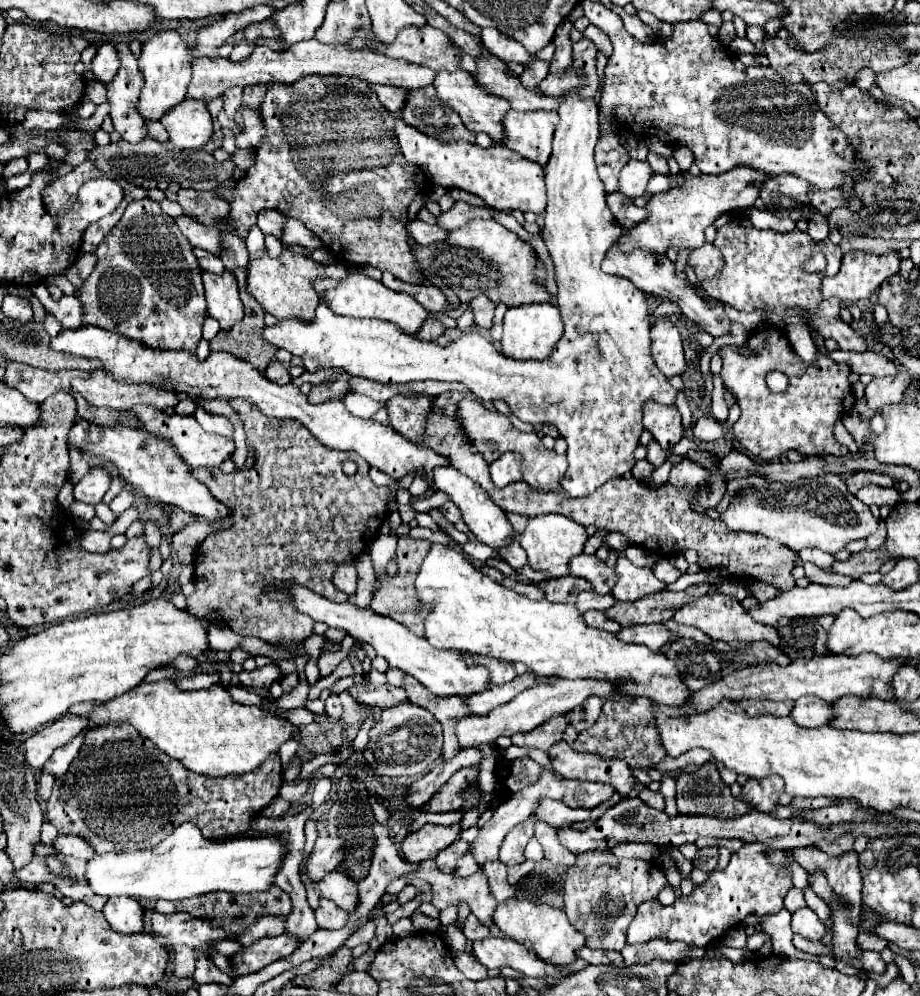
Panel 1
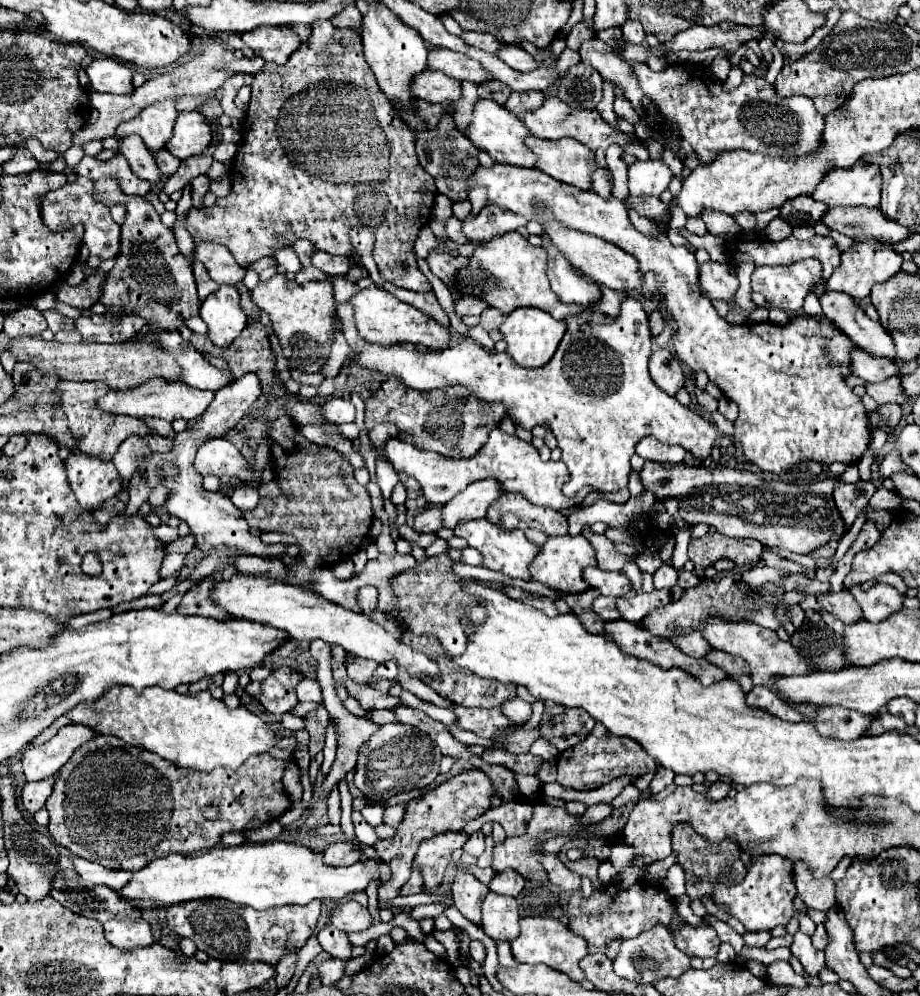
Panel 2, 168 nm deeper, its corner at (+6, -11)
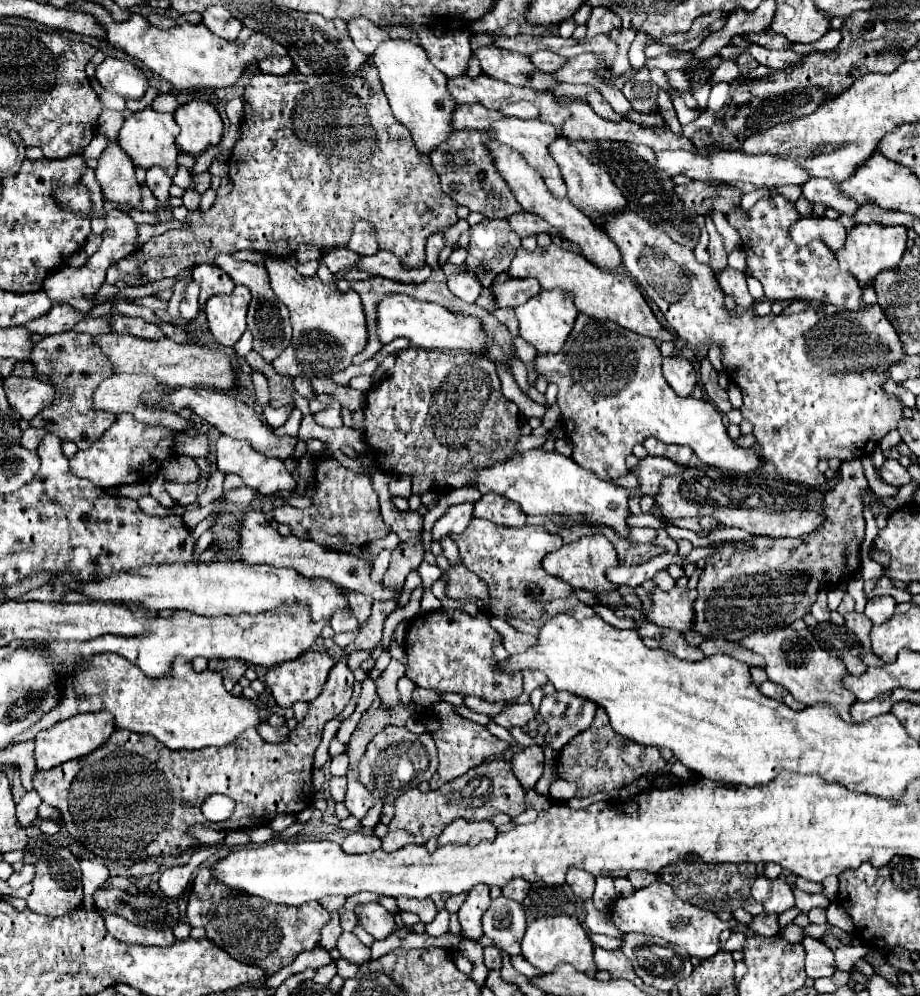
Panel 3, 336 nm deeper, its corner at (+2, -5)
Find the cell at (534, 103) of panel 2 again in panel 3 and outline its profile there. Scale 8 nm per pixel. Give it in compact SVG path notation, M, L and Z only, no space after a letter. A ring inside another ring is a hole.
M530 101L508 103L500 109L500 113L506 117L518 117L518 119L538 119L538 107Z

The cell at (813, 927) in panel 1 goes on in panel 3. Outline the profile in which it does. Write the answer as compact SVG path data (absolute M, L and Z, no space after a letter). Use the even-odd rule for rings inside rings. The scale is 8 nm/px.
M806 937L802 945L806 949L806 975L808 977L820 979L820 977L834 975L836 967L834 967L832 949L828 949L822 941L812 939L812 937Z

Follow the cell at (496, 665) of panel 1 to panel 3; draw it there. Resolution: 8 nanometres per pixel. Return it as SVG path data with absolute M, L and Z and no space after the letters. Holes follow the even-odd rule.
M458 609L420 613L408 621L404 643L408 655L406 677L424 689L474 695L488 703L514 703L522 695L522 673L498 673L490 665L490 657L494 657L492 641L500 641L500 637L482 611L476 617Z

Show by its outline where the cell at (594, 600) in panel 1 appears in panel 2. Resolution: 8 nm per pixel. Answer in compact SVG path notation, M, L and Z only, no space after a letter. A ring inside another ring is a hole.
M598 597L594 601L594 613L600 615L604 621L620 619L618 609L616 609L616 597Z

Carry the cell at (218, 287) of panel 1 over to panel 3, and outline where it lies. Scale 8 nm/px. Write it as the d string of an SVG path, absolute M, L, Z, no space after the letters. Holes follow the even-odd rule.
M236 285L228 295L214 295L206 301L206 317L210 333L220 345L234 347L246 331L246 311L250 305L250 289Z

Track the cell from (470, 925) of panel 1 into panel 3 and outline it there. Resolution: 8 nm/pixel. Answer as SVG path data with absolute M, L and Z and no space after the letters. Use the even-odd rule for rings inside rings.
M484 947L484 965L488 969L500 969L500 963L502 963L502 959L500 959L498 949L496 947Z

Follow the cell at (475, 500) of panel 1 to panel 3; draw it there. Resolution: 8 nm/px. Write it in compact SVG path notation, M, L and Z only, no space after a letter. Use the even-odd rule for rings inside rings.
M473 518L463 533L452 534L450 539L456 541L462 563L486 581L492 599L490 609L494 615L506 617L506 613L510 613L524 621L536 619L550 599L568 597L572 593L570 585L558 577L548 575L540 565L546 553L562 547L562 537L556 533L550 535L544 527L524 525L522 529L516 529L498 526L486 519Z

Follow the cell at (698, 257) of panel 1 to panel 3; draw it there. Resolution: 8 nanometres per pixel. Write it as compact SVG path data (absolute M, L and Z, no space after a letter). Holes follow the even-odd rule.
M726 267L716 273L716 279L722 285L724 293L734 297L736 303L740 303L740 307L750 307L754 303L754 299L748 293L748 287L746 287L746 275L742 271Z

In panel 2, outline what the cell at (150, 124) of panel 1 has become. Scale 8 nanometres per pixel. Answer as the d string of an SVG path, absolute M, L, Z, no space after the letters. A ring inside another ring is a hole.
M162 149L162 151L156 155L156 165L160 167L160 171L162 171L166 177L172 177L172 175L176 173L180 161L178 161L174 155L170 155L166 149Z

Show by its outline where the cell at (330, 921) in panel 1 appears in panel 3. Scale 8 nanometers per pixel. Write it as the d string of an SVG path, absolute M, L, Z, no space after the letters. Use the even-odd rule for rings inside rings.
M342 933L336 941L336 949L340 951L340 957L348 959L350 963L362 965L370 961L370 949L364 947L354 933Z

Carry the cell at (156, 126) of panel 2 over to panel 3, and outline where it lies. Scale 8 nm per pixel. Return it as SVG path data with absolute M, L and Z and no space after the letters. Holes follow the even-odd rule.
M146 107L144 111L132 113L128 117L128 121L124 121L120 135L118 135L118 145L130 155L134 165L140 165L144 169L158 165L170 177L174 177L176 169L178 169L178 165L176 165L178 149L176 149L174 139L178 133L180 133L180 129L178 129L178 123L174 121L172 113L160 113L160 111L154 111L152 107Z

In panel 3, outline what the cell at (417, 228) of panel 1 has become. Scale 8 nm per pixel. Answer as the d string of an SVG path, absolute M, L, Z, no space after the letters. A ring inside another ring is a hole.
M472 271L460 273L460 275L450 275L448 277L448 289L462 301L466 303L474 303L478 299L478 295L482 293L482 283L478 281L478 277Z

